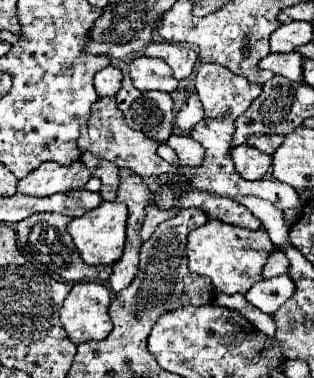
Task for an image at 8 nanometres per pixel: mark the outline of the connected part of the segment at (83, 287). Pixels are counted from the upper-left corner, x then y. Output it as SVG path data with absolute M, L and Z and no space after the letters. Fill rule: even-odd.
M81 282L71 288L59 314L71 342L83 344L89 340L105 340L113 328L109 304L113 294L99 282Z

